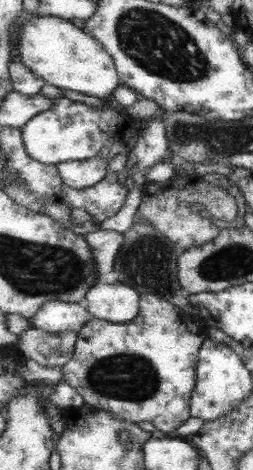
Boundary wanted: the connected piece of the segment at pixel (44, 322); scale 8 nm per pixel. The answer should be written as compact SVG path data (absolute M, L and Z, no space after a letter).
M49 300L33 318L29 319L29 322L32 328L47 332L80 332L92 317L85 303Z

